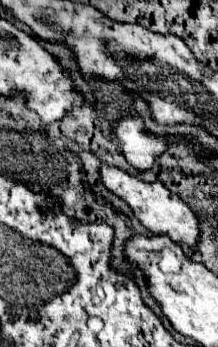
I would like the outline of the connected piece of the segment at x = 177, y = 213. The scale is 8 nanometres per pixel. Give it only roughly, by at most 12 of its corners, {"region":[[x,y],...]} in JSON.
{"region":[[116,166],[100,182],[152,234],[194,246],[194,212],[160,180],[144,182]]}

